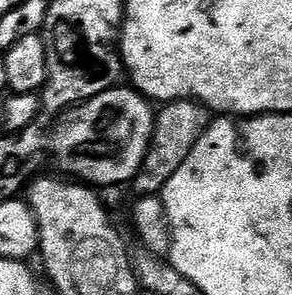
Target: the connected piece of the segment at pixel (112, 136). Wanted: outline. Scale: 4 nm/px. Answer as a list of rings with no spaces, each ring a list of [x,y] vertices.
[[[116,85],[110,91],[93,97],[89,102],[80,103],[62,120],[64,123],[53,131],[53,159],[55,155],[60,169],[63,170],[60,172],[66,173],[72,180],[88,184],[95,189],[115,187],[118,183],[130,184],[137,169],[141,169],[141,161],[145,161],[145,153],[151,144],[152,135],[155,134],[156,112],[152,104],[138,91],[130,86],[123,86]]]

